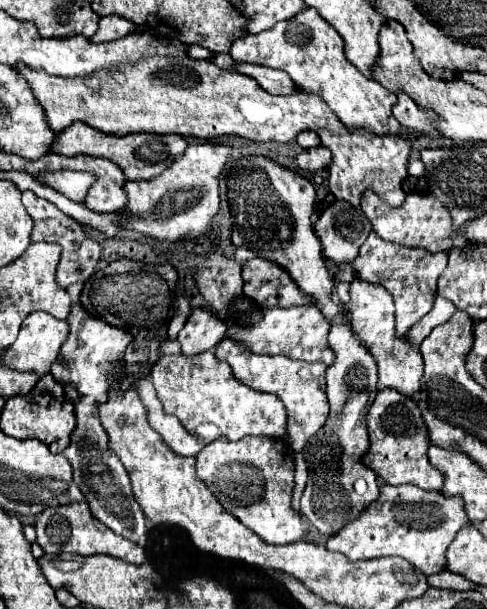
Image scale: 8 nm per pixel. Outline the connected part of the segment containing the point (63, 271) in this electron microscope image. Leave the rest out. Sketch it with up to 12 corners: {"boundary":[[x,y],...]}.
{"boundary":[[23,192],[31,242],[55,242],[67,290],[93,274],[99,244],[51,202]]}

